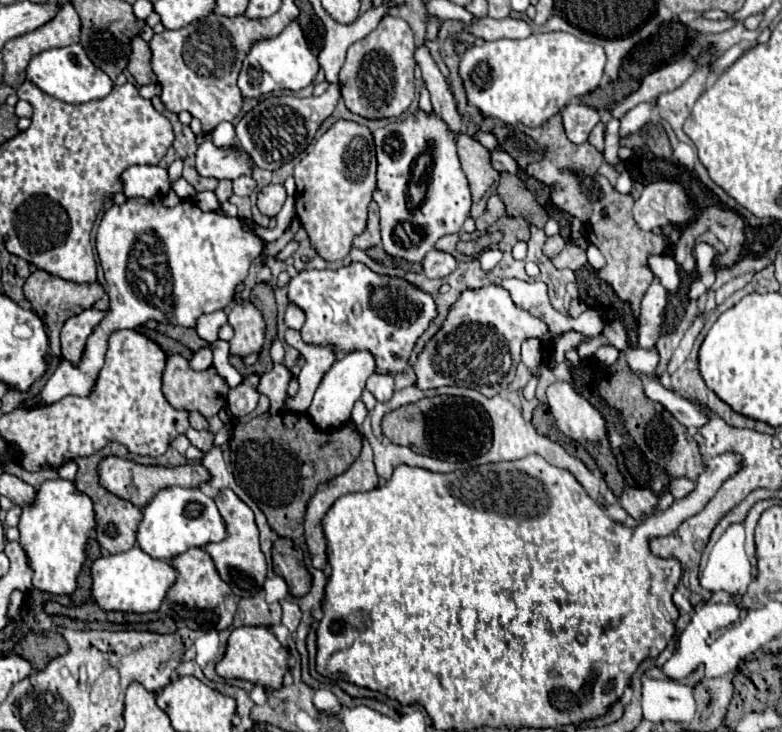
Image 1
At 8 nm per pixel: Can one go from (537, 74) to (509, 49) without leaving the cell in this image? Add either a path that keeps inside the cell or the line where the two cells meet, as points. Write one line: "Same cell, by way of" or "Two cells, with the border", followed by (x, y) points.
Same cell, by way of (527, 66)

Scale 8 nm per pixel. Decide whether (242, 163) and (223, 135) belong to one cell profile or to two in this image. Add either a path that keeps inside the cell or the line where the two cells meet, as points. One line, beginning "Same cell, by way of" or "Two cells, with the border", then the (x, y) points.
Two cells, with the border (212, 139), (212, 142), (216, 144), (216, 146), (228, 147), (237, 145)

